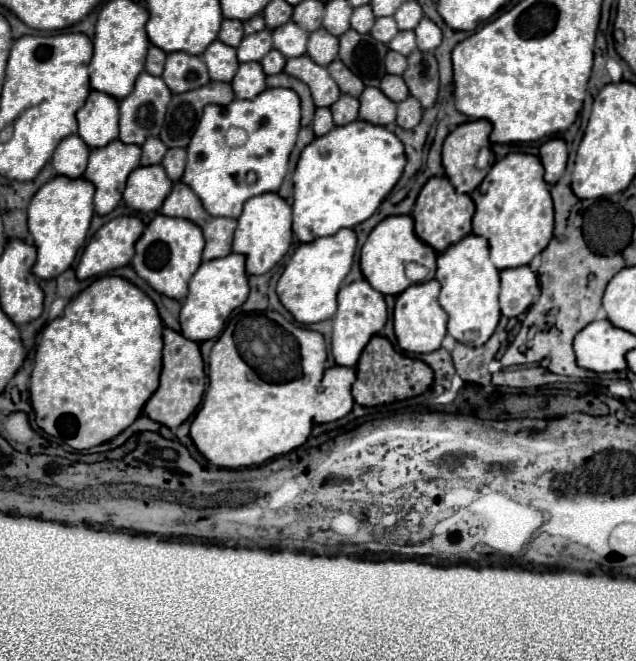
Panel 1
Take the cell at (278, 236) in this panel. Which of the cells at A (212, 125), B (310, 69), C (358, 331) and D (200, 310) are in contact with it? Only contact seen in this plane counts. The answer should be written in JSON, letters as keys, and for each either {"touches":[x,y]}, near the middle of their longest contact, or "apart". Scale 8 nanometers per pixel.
{"A":{"touches":[252,197]},"B":"apart","C":"apart","D":{"touches":[245,260]}}

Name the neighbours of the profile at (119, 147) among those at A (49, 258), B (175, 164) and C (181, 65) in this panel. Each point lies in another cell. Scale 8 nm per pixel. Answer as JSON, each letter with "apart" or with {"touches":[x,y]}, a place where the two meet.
{"A":{"touches":[93,194]},"B":"apart","C":"apart"}

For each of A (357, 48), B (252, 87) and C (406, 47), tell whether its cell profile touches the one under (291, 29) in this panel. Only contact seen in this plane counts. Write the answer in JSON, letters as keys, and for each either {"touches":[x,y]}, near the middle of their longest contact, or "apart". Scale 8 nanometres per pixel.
{"A":"apart","B":"apart","C":"apart"}

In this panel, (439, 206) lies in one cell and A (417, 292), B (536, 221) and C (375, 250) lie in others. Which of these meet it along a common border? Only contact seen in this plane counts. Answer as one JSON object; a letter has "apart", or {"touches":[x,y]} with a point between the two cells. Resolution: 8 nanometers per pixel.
{"A":"apart","B":{"touches":[474,212]},"C":{"touches":[419,237]}}

